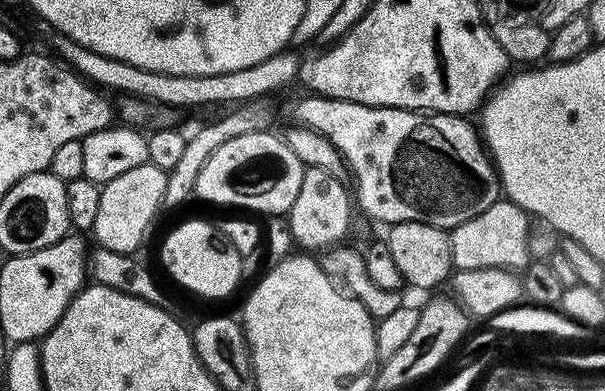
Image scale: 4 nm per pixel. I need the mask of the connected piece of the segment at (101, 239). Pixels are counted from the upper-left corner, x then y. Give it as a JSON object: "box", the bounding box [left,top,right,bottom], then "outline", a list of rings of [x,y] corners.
{"box":[91,163,168,254],"outline":[[[146,163],[102,185],[99,212],[91,230],[91,236],[97,240],[96,244],[107,251],[136,254],[137,248],[144,243],[157,212],[163,209],[168,177],[166,170]]]}

